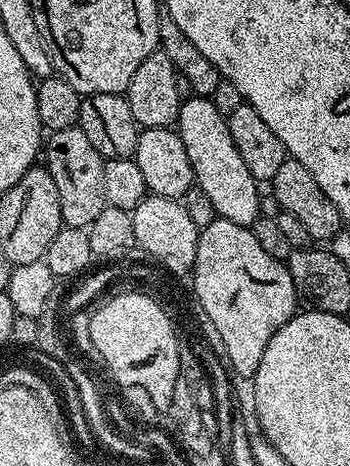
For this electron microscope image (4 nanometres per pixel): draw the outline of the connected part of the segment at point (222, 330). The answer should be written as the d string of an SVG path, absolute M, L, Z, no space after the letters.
M220 218L213 220L211 226L200 229L197 239L201 242L201 248L195 250L194 272L197 276L194 280L197 281L199 303L219 333L221 350L232 375L242 376L245 382L252 381L259 370L263 350L267 350L267 342L271 342L275 330L286 324L299 308L288 263L271 258L271 254L264 252L263 246L259 246L255 238L252 227L244 228L235 222L227 222Z

